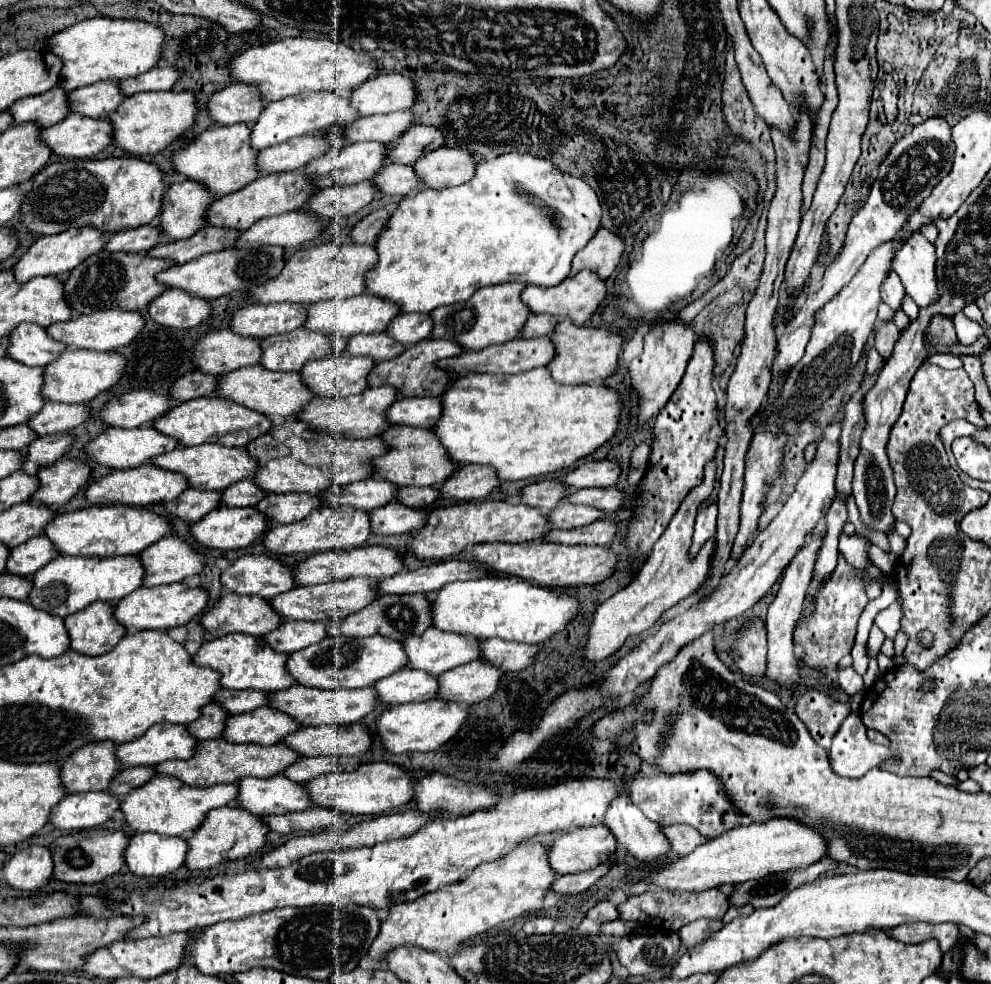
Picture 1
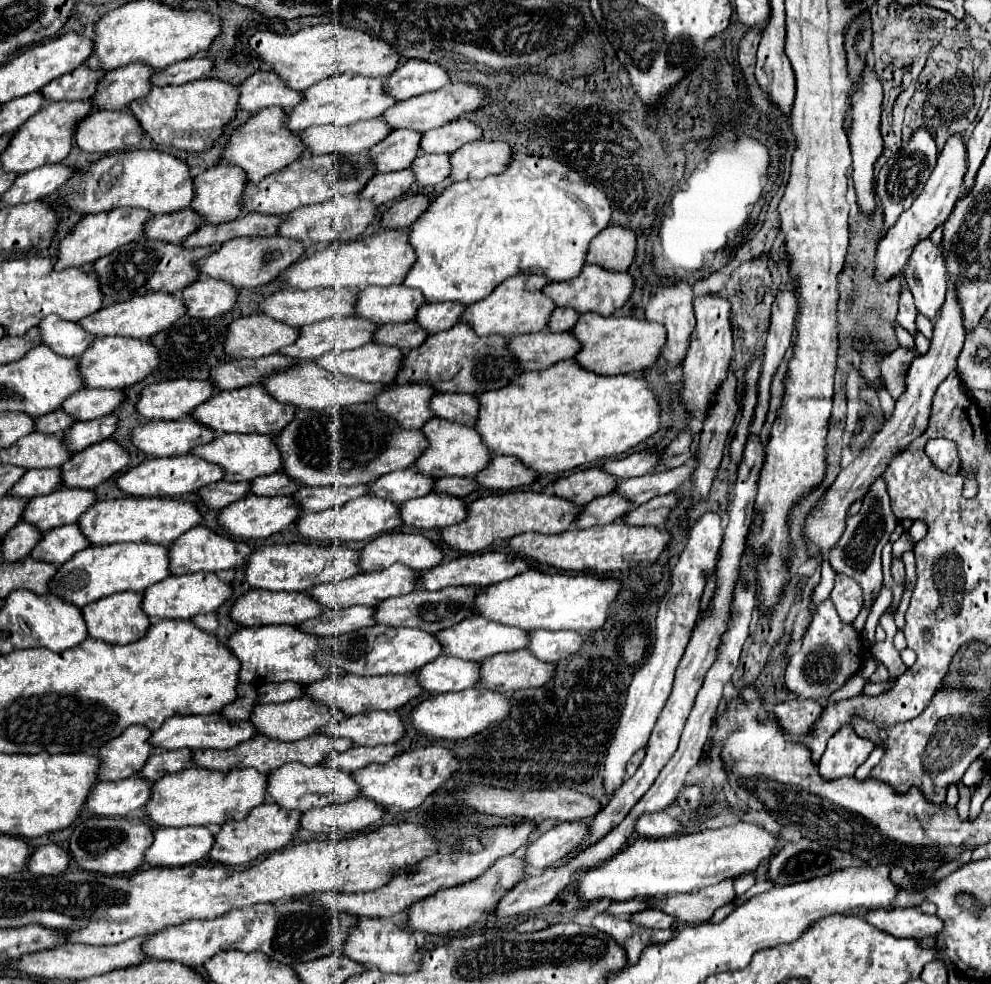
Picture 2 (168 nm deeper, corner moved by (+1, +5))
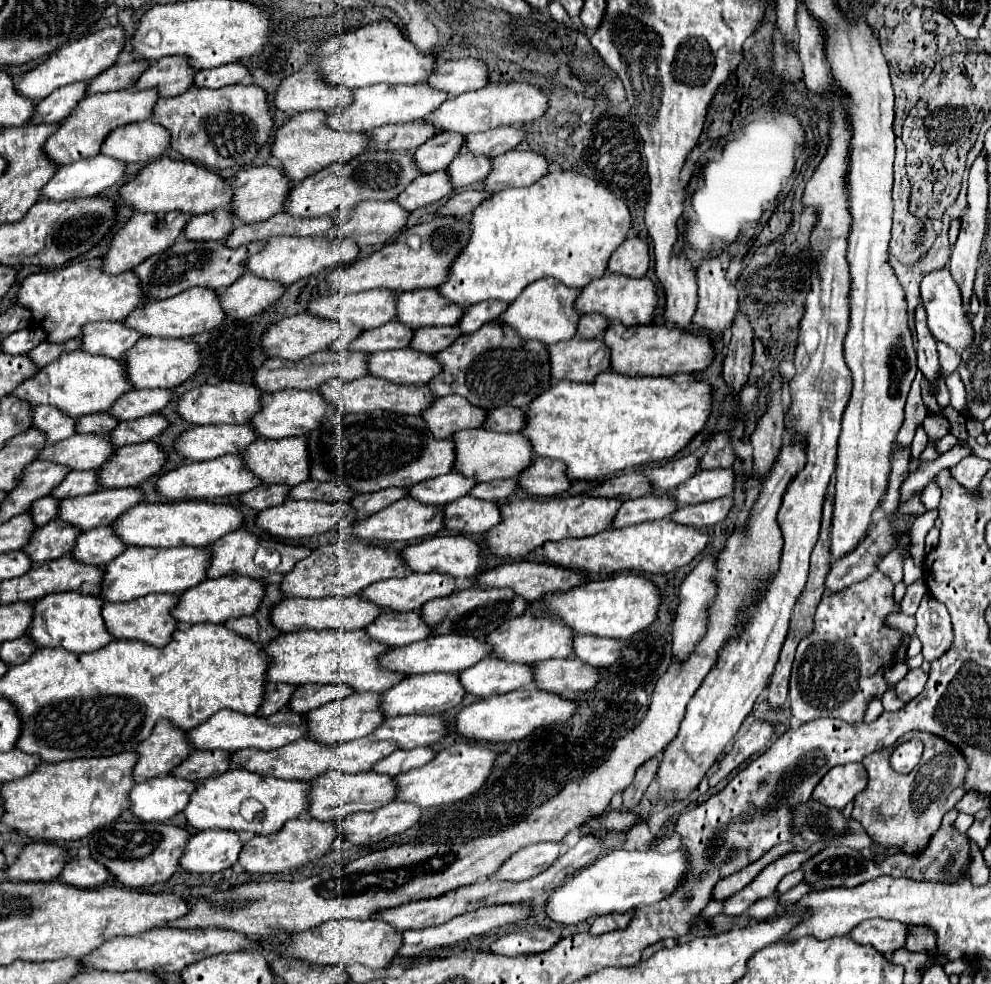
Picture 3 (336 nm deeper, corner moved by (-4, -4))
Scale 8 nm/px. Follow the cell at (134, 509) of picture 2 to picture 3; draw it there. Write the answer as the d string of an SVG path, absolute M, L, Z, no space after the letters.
M166 501L166 503L140 503L128 513L124 513L112 527L118 529L118 535L126 545L136 547L178 547L178 545L192 545L192 547L210 547L220 537L236 531L244 525L244 513L232 505L224 503L208 503L208 501Z

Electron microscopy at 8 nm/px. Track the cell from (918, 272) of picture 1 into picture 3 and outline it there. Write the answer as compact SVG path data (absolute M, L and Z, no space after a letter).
M948 267L940 269L940 271L934 271L934 273L928 273L924 279L922 279L922 303L926 307L926 313L928 313L928 325L930 325L930 331L934 333L934 337L946 345L950 345L952 349L956 351L964 351L972 345L974 341L974 327L972 327L972 313L964 307L962 303L962 295L960 295L960 289L958 285L954 283Z

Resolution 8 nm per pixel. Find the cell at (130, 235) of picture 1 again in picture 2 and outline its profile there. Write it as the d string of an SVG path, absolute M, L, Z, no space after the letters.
M185 208L185 210L179 210L179 212L153 216L153 220L145 222L143 234L149 240L179 244L185 236L189 236L199 226L201 226L201 220L197 218L197 214L191 212L189 208Z

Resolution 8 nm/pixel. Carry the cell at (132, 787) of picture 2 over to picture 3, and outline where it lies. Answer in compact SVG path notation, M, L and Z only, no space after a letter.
M176 775L146 779L132 789L130 811L142 821L168 821L184 811L194 789L194 781Z

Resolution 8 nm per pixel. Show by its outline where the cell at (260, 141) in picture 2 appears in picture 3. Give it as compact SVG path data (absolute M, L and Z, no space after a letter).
M304 111L294 115L284 127L276 131L276 139L272 145L272 157L276 157L288 175L290 181L300 183L308 175L318 173L326 165L332 163L348 163L356 155L368 149L368 139L364 133L350 133L350 131L334 131L326 125L324 111Z

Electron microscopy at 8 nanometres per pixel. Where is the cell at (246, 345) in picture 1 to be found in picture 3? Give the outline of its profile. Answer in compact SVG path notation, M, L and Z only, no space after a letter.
M300 313L300 315L294 315L294 317L288 317L276 325L272 325L268 331L266 331L266 337L262 337L262 347L266 349L266 355L270 357L282 357L282 359L290 359L290 361L298 361L310 353L316 353L316 351L322 351L326 347L330 347L332 341L336 341L340 335L348 335L348 341L352 341L354 337L358 337L364 329L354 329L352 325L342 325L338 321L330 321L330 319L324 319L324 317L318 317L318 315L312 315L312 313Z

